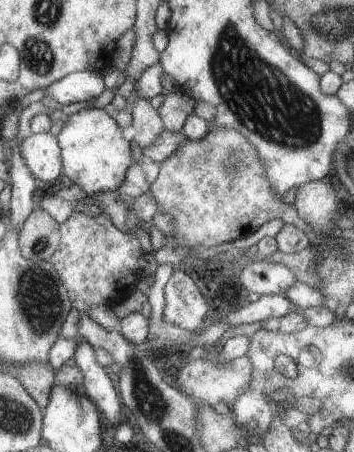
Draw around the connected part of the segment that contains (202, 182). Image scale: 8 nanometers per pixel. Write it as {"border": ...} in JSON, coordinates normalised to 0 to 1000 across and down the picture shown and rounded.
{"border":[[[616,285],[585,292],[568,308],[528,308],[517,325],[449,363],[446,394],[418,420],[446,449],[446,467],[494,480],[492,527],[520,549],[602,546],[636,533],[658,533],[723,511],[766,485],[797,485],[805,496],[836,498],[862,515],[879,515],[876,500],[845,480],[836,458],[808,449],[771,423],[743,354],[729,345],[720,323],[669,288]]]}

